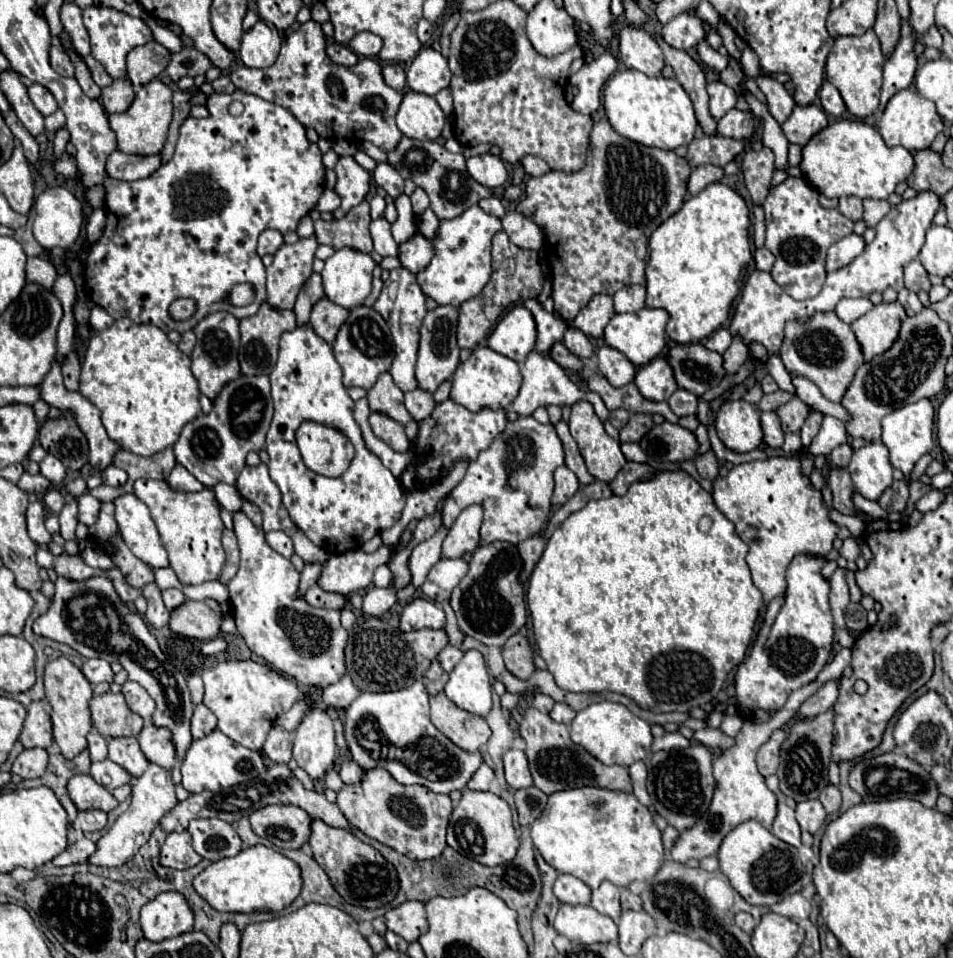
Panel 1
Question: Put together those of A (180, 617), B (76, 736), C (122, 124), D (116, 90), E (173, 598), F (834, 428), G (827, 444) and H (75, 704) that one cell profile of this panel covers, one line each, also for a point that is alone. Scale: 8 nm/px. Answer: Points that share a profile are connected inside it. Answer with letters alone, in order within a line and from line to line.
A
B H
C
D
E
F G

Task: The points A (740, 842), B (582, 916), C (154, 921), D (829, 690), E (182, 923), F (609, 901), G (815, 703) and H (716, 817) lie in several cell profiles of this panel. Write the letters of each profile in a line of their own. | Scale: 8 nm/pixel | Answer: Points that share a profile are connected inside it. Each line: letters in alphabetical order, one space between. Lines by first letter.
A
B
C E
D G
F
H

